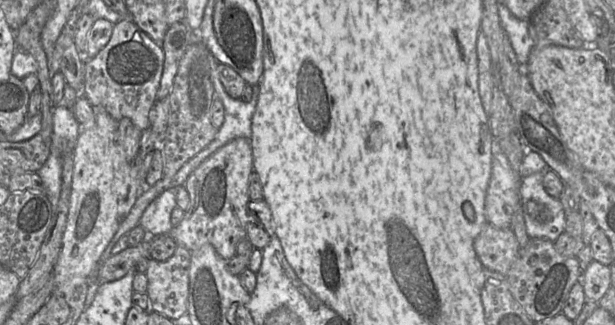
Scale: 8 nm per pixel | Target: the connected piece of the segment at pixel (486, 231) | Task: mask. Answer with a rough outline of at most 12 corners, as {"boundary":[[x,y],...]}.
{"boundary":[[486,224],[474,240],[485,270],[507,275],[519,254],[512,228]]}

